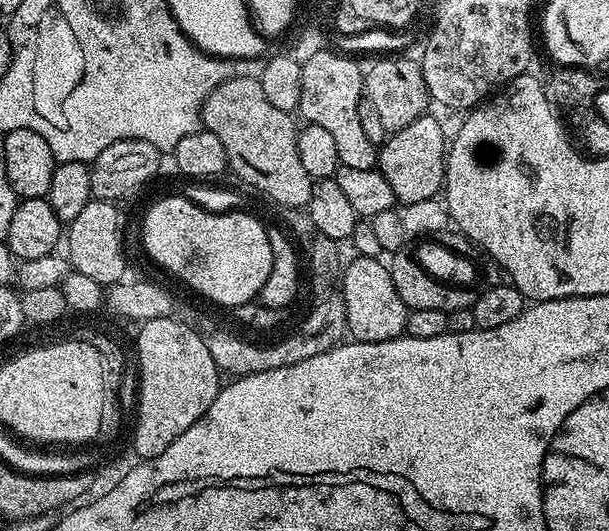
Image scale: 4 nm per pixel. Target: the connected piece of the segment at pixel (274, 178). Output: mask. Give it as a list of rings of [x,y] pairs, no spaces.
[[[257,76],[229,77],[213,89],[202,104],[202,125],[224,143],[229,172],[271,197],[283,210],[302,209],[310,201],[315,178],[304,171],[298,150],[299,130],[294,129],[293,116],[268,103]]]

